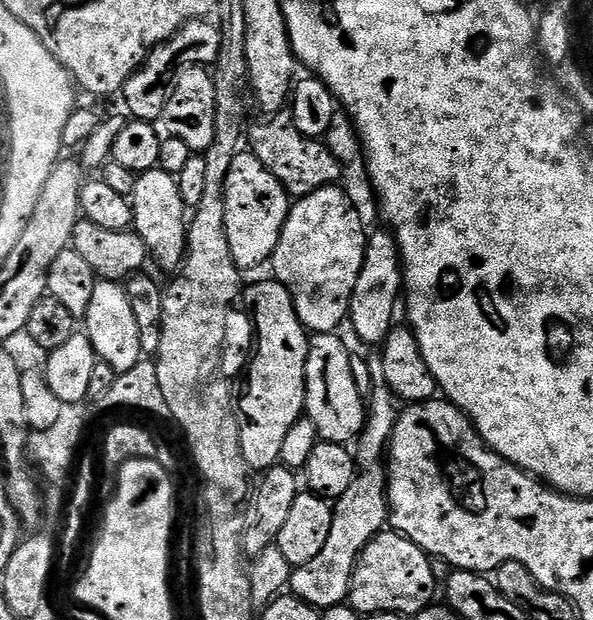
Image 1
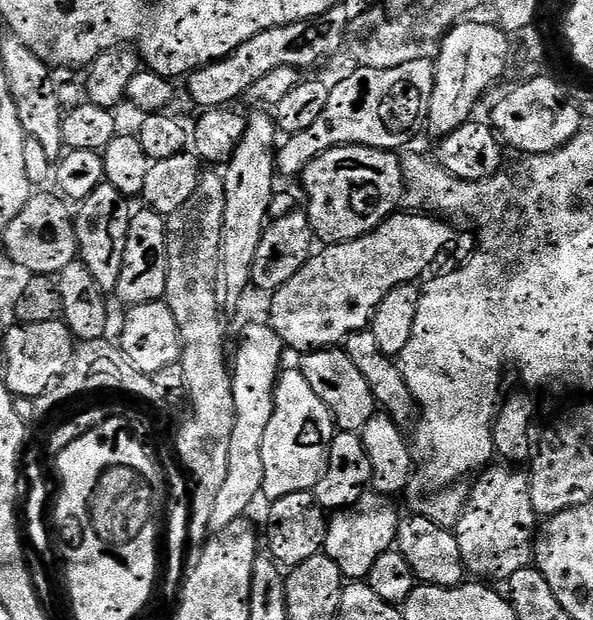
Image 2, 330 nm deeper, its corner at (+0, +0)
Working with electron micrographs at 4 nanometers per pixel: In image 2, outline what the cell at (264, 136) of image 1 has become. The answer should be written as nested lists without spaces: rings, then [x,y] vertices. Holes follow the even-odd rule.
[[[346,146],[318,154],[302,173],[313,237],[324,246],[341,244],[362,238],[393,215],[404,198],[404,171],[400,161],[395,151],[366,146]]]

